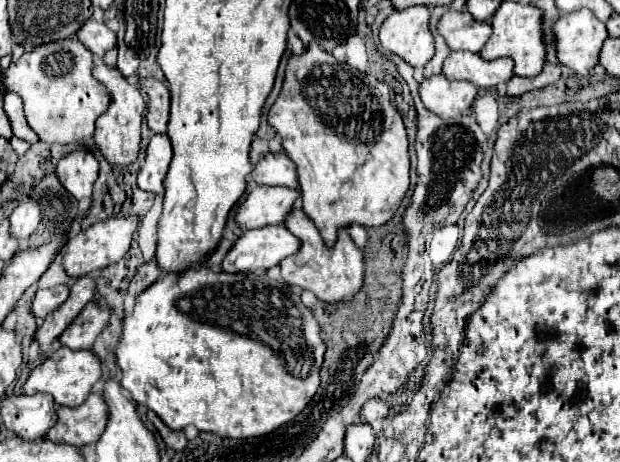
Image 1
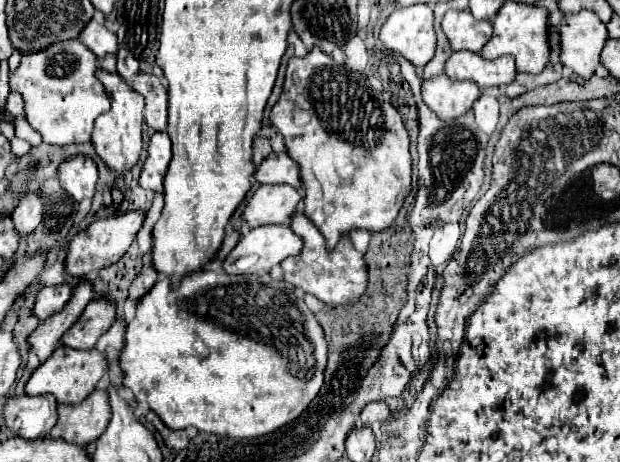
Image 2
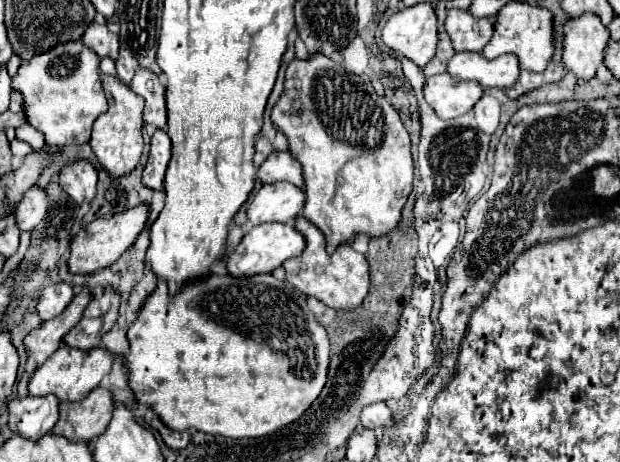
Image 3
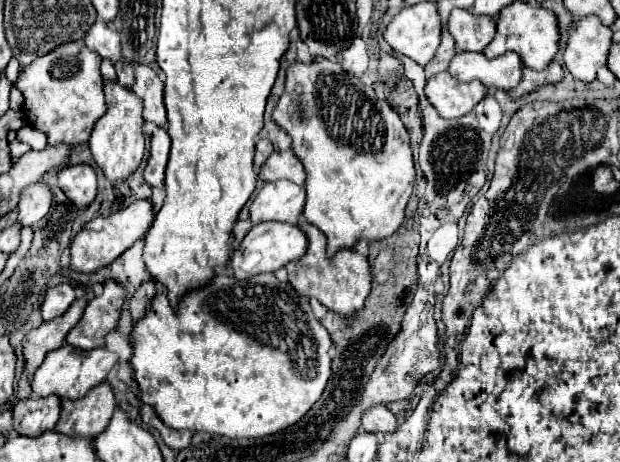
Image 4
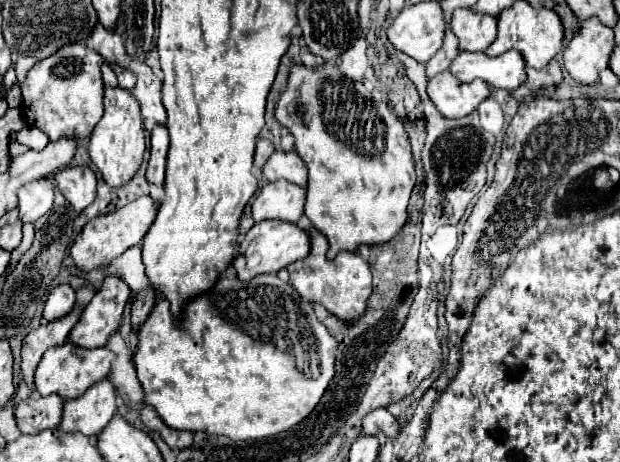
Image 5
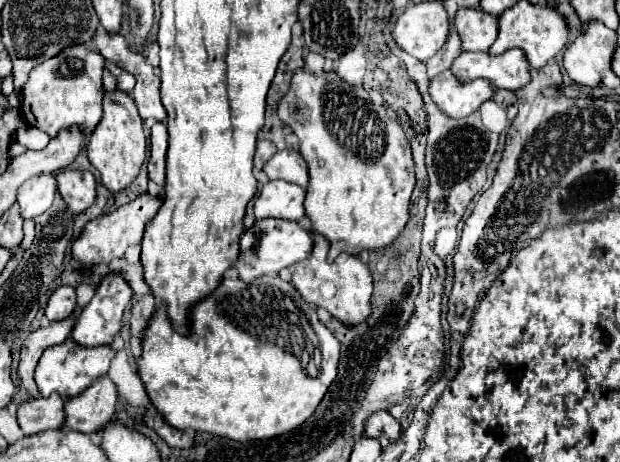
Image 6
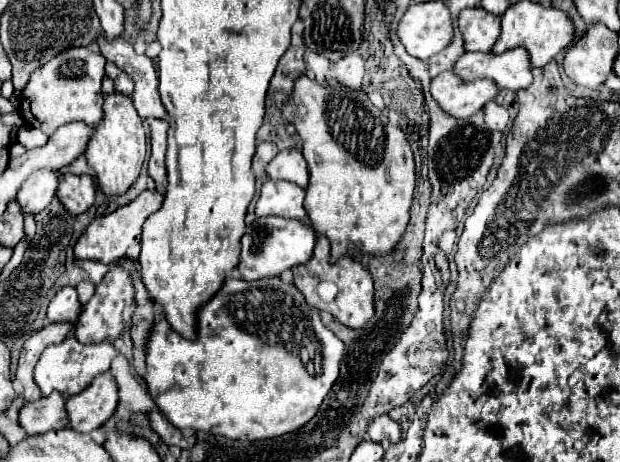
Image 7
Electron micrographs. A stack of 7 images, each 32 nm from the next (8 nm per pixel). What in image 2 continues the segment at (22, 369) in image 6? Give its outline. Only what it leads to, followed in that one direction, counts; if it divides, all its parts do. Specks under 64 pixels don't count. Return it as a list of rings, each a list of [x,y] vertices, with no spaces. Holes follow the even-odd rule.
[[[82,280],[78,282],[78,286],[74,286],[72,290],[72,298],[66,302],[66,306],[52,314],[50,318],[46,318],[28,338],[30,346],[36,350],[40,362],[44,362],[54,350],[56,344],[60,342],[62,334],[78,320],[78,316],[82,314],[82,310],[86,308],[86,304],[94,298],[94,290],[92,290],[92,282],[90,280]]]

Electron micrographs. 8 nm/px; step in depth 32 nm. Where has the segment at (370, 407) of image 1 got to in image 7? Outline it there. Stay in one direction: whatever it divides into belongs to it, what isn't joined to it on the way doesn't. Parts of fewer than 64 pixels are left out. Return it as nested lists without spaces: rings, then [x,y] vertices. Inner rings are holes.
[[[388,414],[376,416],[376,418],[368,424],[368,436],[370,436],[374,442],[388,440],[388,442],[394,444],[394,442],[400,442],[400,440],[402,440],[400,424],[394,422]]]

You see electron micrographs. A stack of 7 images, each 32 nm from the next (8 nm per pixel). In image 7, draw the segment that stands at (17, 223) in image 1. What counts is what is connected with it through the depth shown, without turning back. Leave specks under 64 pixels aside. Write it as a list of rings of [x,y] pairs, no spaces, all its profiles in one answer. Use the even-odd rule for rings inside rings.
[[[38,170],[22,184],[22,188],[18,190],[18,204],[24,216],[36,216],[50,206],[58,190],[58,176],[60,174],[54,170]]]

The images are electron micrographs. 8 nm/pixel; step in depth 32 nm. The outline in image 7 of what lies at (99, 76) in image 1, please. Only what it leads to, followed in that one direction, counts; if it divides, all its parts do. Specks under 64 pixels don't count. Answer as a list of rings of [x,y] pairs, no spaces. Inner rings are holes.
[[[118,92],[106,96],[104,98],[104,118],[96,126],[88,142],[86,158],[88,158],[88,164],[96,172],[98,186],[104,190],[108,198],[124,194],[134,184],[134,180],[140,174],[144,156],[146,156],[146,134],[142,128],[142,120],[132,104],[132,98],[118,94]]]

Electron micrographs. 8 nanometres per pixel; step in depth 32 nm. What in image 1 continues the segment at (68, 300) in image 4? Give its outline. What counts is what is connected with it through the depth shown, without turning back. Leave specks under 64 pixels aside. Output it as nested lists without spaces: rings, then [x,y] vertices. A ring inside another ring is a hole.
[[[58,284],[54,288],[38,288],[34,302],[32,302],[32,314],[38,318],[46,318],[52,310],[56,310],[56,306],[62,306],[62,302],[68,298],[68,286],[66,284]]]

